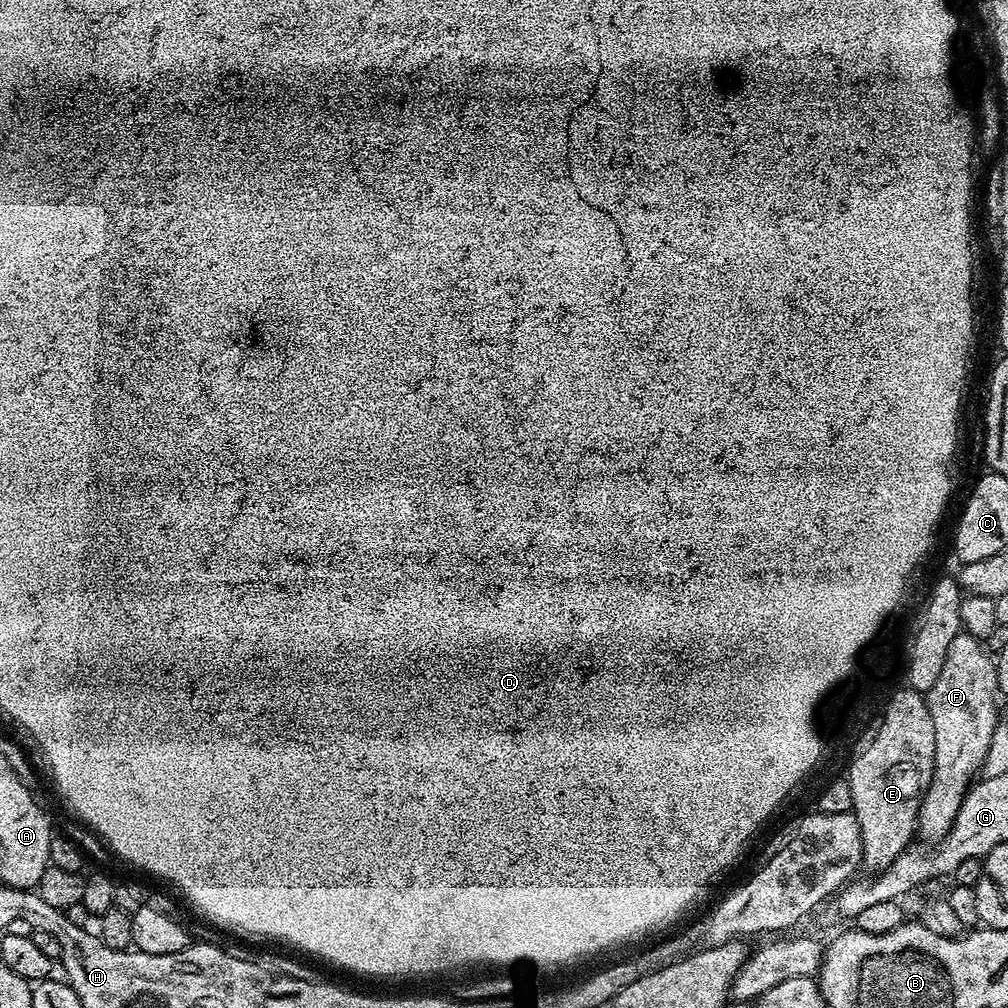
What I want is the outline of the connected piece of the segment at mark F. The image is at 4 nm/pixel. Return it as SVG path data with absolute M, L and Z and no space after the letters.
M962 630L950 642L938 677L932 688L925 693L925 697L935 730L935 768L932 771L931 784L920 802L917 833L923 841L935 844L943 840L946 833L952 829L954 818L961 808L961 802L977 777L982 762L985 761L990 741L1000 719L998 702L1002 699L1002 693L997 682L995 659L987 652L981 641Z

